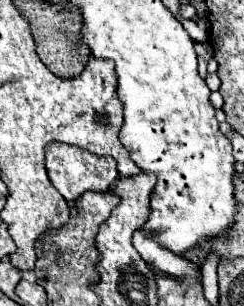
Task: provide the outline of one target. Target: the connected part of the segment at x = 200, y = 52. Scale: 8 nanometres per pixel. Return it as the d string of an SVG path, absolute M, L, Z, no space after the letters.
M198 42L196 44L196 56L198 56L198 72L200 72L202 80L204 80L206 78L206 64L212 58L212 46L208 42L206 44Z

